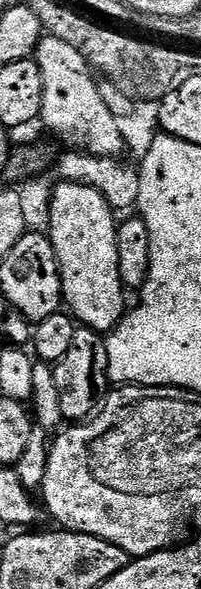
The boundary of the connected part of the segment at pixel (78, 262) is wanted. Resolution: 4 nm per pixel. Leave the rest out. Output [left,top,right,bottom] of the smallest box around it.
[49,181,129,336]

